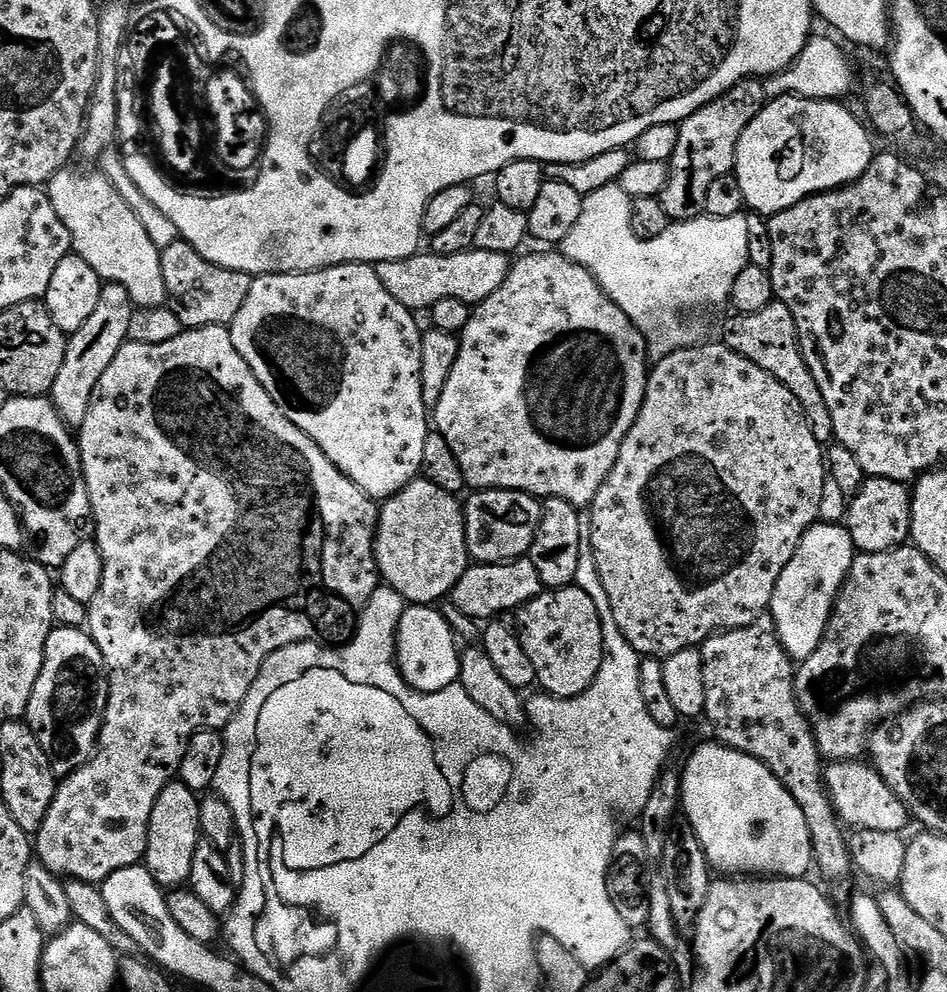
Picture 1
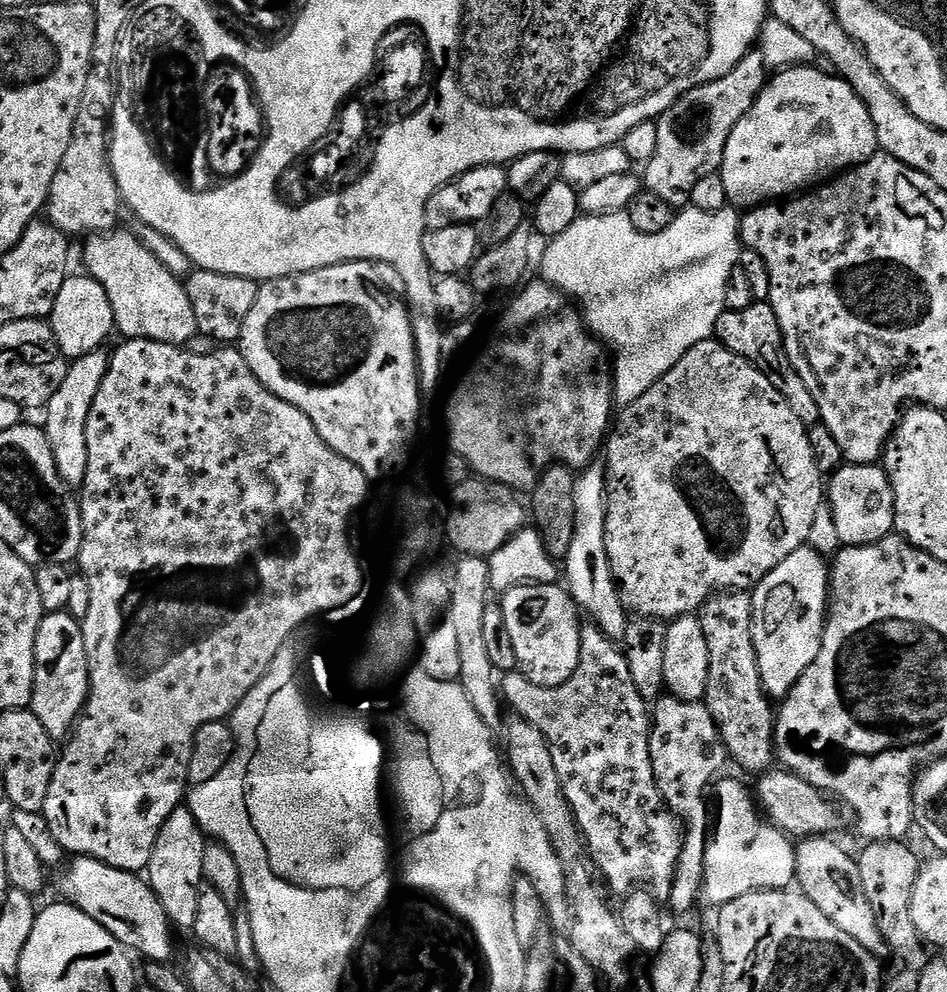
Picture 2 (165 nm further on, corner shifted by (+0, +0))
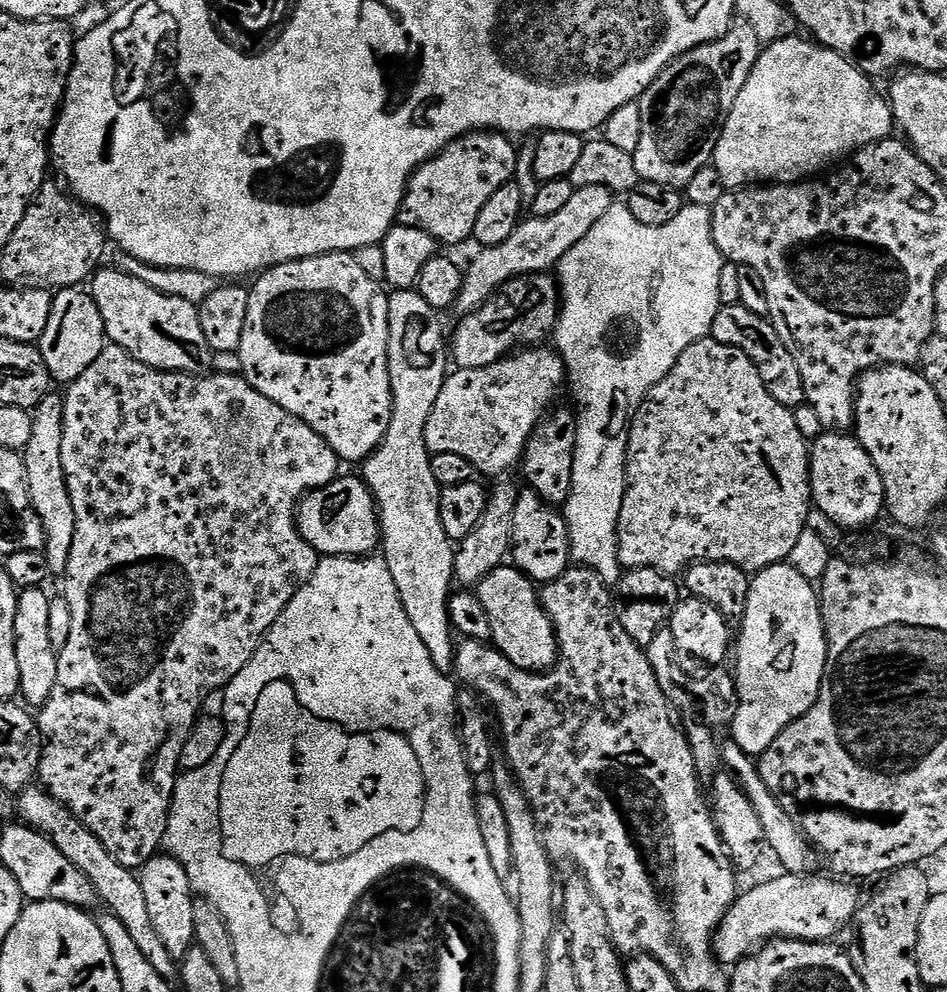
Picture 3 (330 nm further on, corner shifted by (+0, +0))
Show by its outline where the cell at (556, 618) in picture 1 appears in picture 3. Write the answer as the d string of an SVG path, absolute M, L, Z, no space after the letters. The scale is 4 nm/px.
M515 566L496 568L475 589L476 597L482 602L486 615L490 617L491 643L514 666L527 672L547 672L556 663L560 647L556 641L556 631L540 605L537 585L529 580Z

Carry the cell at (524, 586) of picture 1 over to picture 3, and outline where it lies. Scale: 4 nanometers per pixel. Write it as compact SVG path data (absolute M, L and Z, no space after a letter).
M524 490L516 497L510 560L529 580L541 585L557 580L570 567L572 543L564 513L547 504L537 492Z

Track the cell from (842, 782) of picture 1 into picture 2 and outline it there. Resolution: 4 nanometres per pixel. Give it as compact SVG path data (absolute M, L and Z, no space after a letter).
M769 770L763 773L757 779L760 781L757 782L756 788L754 784L754 795L763 815L789 838L827 837L832 834L840 824L841 809L821 789L810 786L810 782L806 782L798 774L787 770L776 771Z

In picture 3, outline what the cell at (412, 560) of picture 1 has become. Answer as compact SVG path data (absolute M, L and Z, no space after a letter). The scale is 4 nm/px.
M337 475L325 488L309 492L298 505L302 538L306 538L306 542L310 542L321 557L370 556L382 544L380 513L376 510L372 491L359 475L344 475Z

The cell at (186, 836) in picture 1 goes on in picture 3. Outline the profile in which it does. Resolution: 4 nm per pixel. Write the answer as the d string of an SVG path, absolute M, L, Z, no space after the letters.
M157 854L146 862L138 872L142 882L142 895L146 898L146 910L156 931L162 938L165 950L172 955L173 961L179 962L196 943L194 934L194 902L197 897L192 891L192 883L186 870L171 854Z

